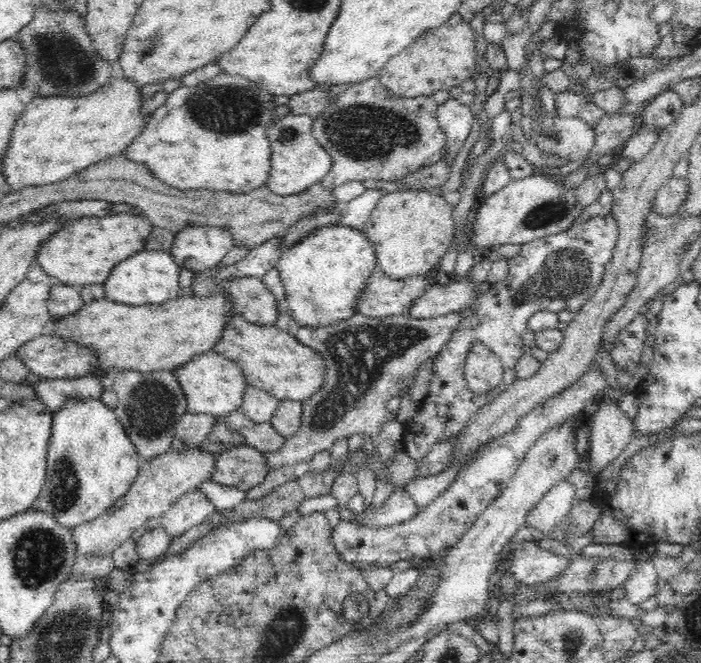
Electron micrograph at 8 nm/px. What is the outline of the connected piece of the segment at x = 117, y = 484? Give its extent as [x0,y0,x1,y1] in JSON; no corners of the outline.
[34,398,141,530]

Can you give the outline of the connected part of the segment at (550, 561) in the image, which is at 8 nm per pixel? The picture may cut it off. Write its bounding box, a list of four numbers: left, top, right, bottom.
[502,542,570,584]

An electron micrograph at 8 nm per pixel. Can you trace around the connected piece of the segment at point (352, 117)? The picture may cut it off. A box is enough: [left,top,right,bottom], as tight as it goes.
[312,77,446,189]

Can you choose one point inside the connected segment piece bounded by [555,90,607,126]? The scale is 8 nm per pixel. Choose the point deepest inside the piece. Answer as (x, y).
(569, 104)

